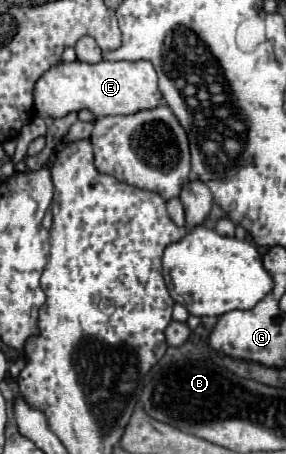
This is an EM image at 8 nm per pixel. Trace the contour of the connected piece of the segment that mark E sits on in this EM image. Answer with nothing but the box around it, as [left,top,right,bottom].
[34,61,162,117]

